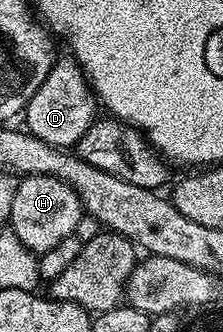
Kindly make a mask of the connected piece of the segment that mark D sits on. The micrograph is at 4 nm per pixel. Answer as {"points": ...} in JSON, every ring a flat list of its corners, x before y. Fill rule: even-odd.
{"points":[[70,55,58,57,47,74,47,78,40,83,39,89,28,100,23,113,25,119,24,127,30,135,39,138,48,145,54,145,57,148,70,149,76,147,78,139,83,136,97,118,97,99,89,86,89,82,82,74,81,67]]}

